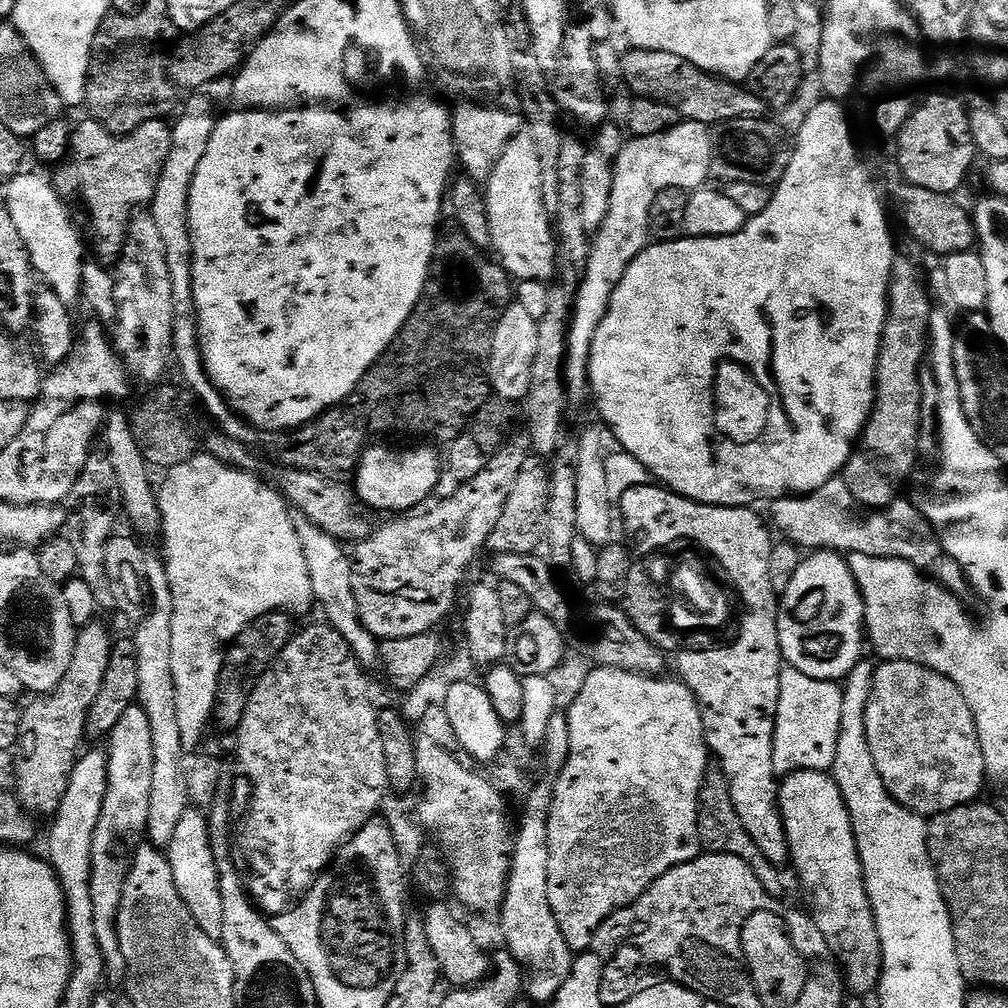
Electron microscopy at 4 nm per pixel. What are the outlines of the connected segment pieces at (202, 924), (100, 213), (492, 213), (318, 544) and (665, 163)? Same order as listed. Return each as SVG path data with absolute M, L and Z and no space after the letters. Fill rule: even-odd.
M190 806L186 814L182 814L174 838L166 849L170 862L170 874L174 874L174 886L178 886L178 894L182 894L182 902L194 914L194 922L206 934L206 938L219 941L222 934L222 890L220 889L220 871L212 849L212 835L208 829L208 818L196 806Z
M84 118L80 125L75 125L71 133L70 159L59 165L60 173L54 176L56 191L65 198L71 198L75 192L81 192L88 203L88 220L92 223L92 240L96 243L96 252L105 265L112 266L119 261L124 252L124 243L128 227L143 206L151 205L154 194L158 190L158 182L162 170L166 166L166 158L170 158L171 127L164 120L151 120L138 130L129 132L126 136L116 136L106 130L97 120Z
M522 130L508 143L491 179L486 182L486 199L492 239L490 248L496 251L495 259L517 281L551 281L551 276L555 277L558 272L558 249L553 221L544 211L542 158L531 131Z
M295 513L293 520L295 529L298 530L298 538L302 542L303 553L306 555L306 564L310 569L313 599L319 607L322 606L325 621L342 635L364 671L371 672L374 669L377 671L382 664L381 643L372 632L366 630L358 614L357 598L353 590L353 561L349 553L347 556L341 541L326 534L320 527L314 526L304 515Z
M684 120L670 131L653 136L637 136L625 143L616 159L614 190L610 194L610 210L606 222L591 237L588 246L586 274L575 289L572 323L568 325L568 349L564 359L564 389L569 401L589 399L588 367L594 334L606 318L610 298L614 298L616 284L622 274L650 243L648 207L662 190L682 188L699 190L709 183L712 171L712 141L714 132L707 124Z

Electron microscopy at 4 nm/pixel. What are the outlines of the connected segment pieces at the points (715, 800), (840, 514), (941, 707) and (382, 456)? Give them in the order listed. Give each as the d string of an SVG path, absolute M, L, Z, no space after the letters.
M710 770L704 776L704 785L700 791L700 813L698 814L698 830L700 831L700 843L708 852L721 852L727 856L742 858L754 870L758 882L771 896L783 897L784 884L780 881L781 869L771 864L754 846L754 838L746 834L746 826L742 826L742 818L738 818L738 810L734 810L734 798L730 798L730 786L724 773L719 770Z
M837 478L826 482L818 490L807 494L789 494L786 496L779 497L771 501L770 508L772 508L772 520L770 516L770 524L777 533L781 532L780 536L783 537L785 541L791 541L801 550L835 550L841 554L855 554L858 556L873 556L874 558L898 558L899 560L905 560L913 564L915 568L919 568L921 572L925 574L930 574L933 580L940 581L949 592L955 592L957 594L963 593L963 588L967 589L969 587L968 577L964 574L964 567L953 557L945 552L943 546L940 545L940 537L936 535L935 528L932 527L932 523L927 520L924 516L923 511L919 507L916 508L911 504L910 501L904 500L904 498L895 499L889 506L885 508L877 508L875 510L868 507L861 507L854 498L854 494L850 492L850 487L842 478Z
M903 658L888 659L892 660L886 661L881 668L879 665L872 673L872 693L866 706L866 738L870 742L870 754L888 793L903 808L925 818L979 801L988 776L988 763L976 719L962 690L941 672L933 672L922 664Z
M373 443L364 449L360 467L354 473L354 491L365 509L388 514L408 514L419 509L424 499L440 487L442 456L432 448L408 448L399 452L384 444Z

